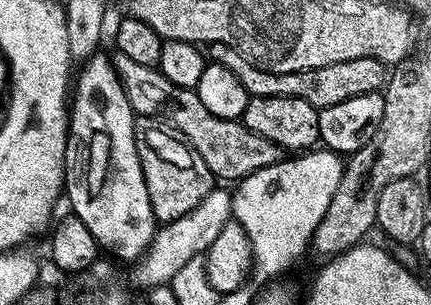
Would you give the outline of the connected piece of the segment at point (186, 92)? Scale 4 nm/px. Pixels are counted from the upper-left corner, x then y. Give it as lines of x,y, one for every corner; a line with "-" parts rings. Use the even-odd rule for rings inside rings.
118,51
114,53
113,63
121,86
129,98
129,106
134,110
136,117
161,117
168,128
178,132
193,146
193,150
197,150
197,154
201,154
201,158
205,158
205,166
209,166
216,181
238,182
249,174
265,166
273,166
284,159
284,149
269,142
269,138
253,134
253,130
244,126
242,119
230,120
211,114
201,102
196,89
175,85
167,80
158,67
141,66
138,62
133,62
133,58
125,58
125,54

